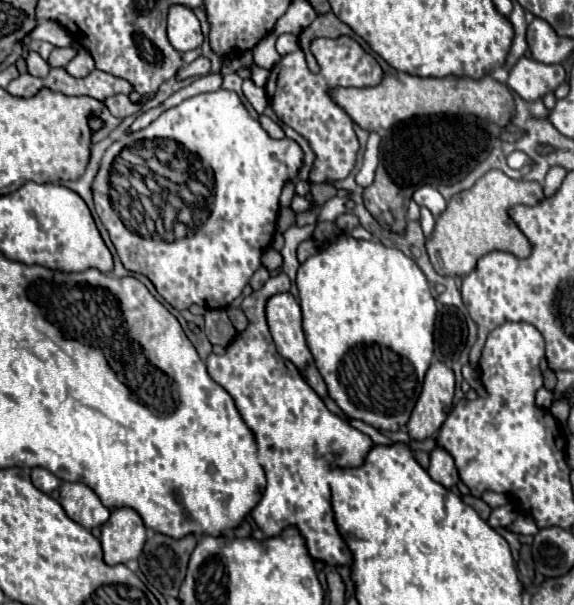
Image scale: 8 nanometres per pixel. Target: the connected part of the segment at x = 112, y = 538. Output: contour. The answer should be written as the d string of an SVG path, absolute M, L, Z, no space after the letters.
M128 506L112 510L108 522L102 526L102 550L104 562L126 564L132 558L138 558L146 542L146 526L140 514Z

